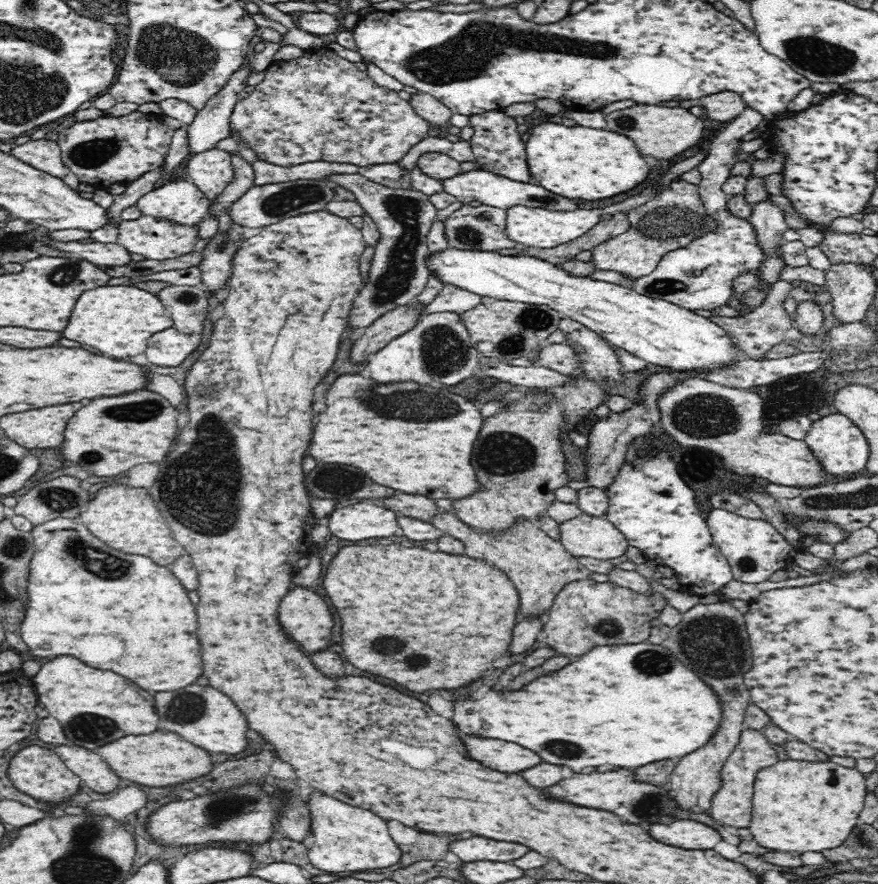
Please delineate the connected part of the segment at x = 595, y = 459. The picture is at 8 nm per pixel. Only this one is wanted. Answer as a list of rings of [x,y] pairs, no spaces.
[[[674,370],[672,373],[654,373],[650,375],[641,386],[639,394],[641,394],[643,405],[638,405],[632,403],[632,406],[624,412],[610,412],[610,416],[606,418],[599,418],[588,434],[589,445],[585,450],[585,459],[587,460],[587,479],[585,481],[576,481],[572,479],[568,482],[568,487],[573,488],[577,492],[585,487],[600,488],[604,491],[610,488],[610,484],[614,482],[618,470],[622,468],[624,464],[624,458],[626,456],[626,450],[628,444],[632,443],[632,440],[636,436],[642,436],[644,434],[650,433],[652,426],[659,425],[661,420],[661,414],[659,411],[659,406],[657,403],[659,394],[661,392],[667,391],[674,386],[677,382],[682,379],[687,379],[688,377],[698,377],[699,372],[695,370]]]

